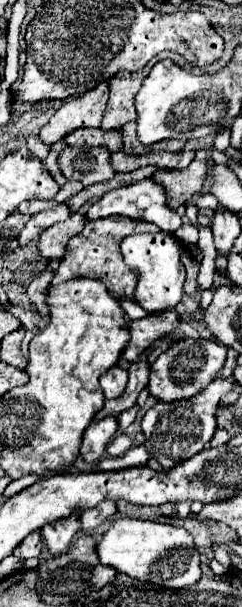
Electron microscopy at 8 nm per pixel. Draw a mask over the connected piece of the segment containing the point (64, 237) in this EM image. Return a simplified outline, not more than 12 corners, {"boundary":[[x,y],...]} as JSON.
{"boundary":[[86,215],[48,227],[38,239],[42,257],[62,259],[66,241],[82,231]]}

